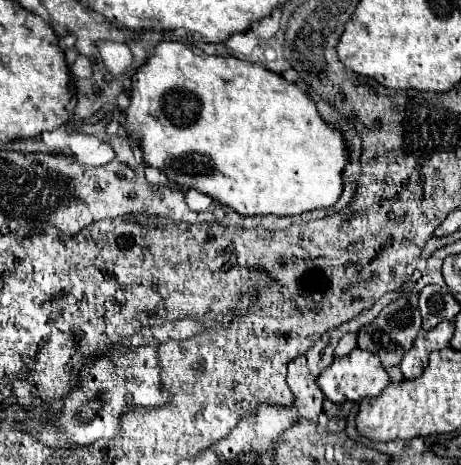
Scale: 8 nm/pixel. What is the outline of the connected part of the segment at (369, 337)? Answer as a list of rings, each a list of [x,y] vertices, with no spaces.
[[[398,298],[396,302],[388,304],[372,324],[364,326],[358,332],[358,348],[378,354],[382,360],[382,366],[398,366],[402,356],[410,350],[414,338],[418,336],[420,326],[422,326],[422,318],[420,318],[418,308],[410,306],[406,298]]]

